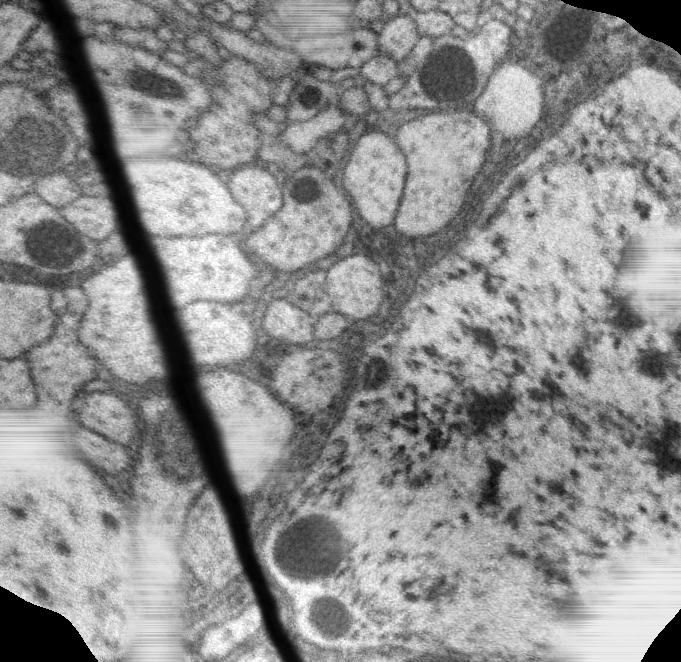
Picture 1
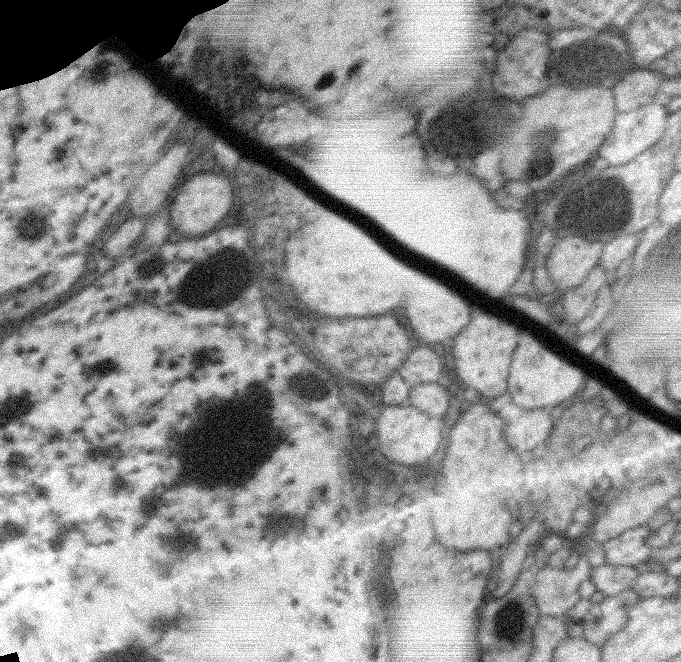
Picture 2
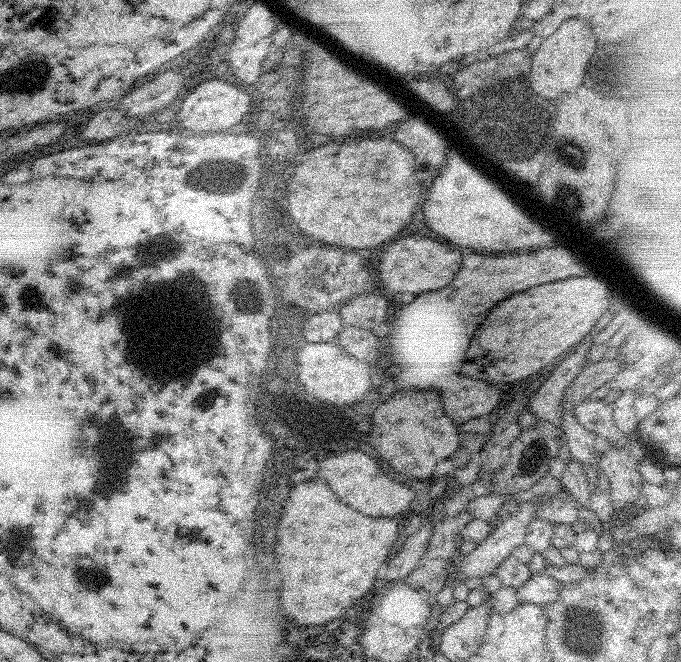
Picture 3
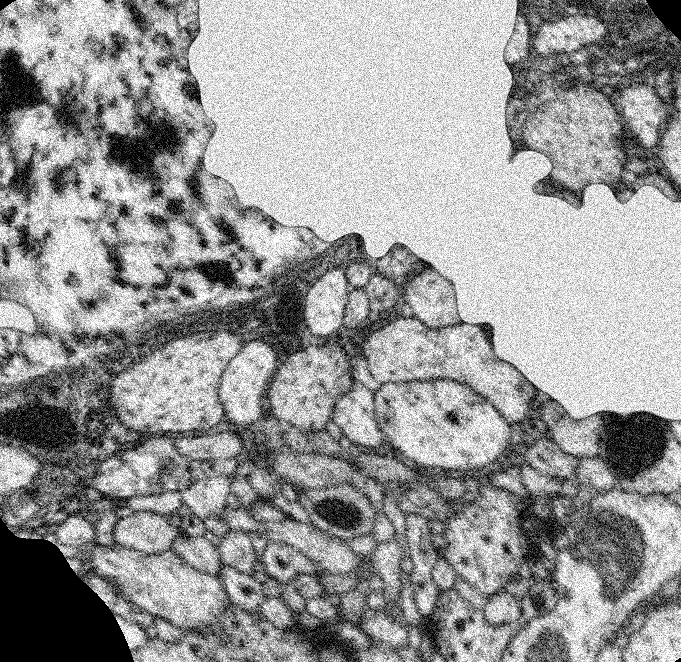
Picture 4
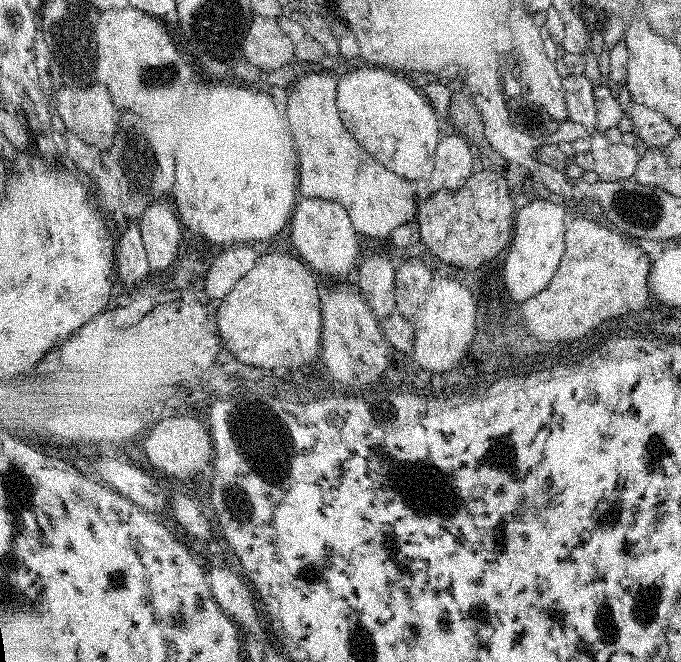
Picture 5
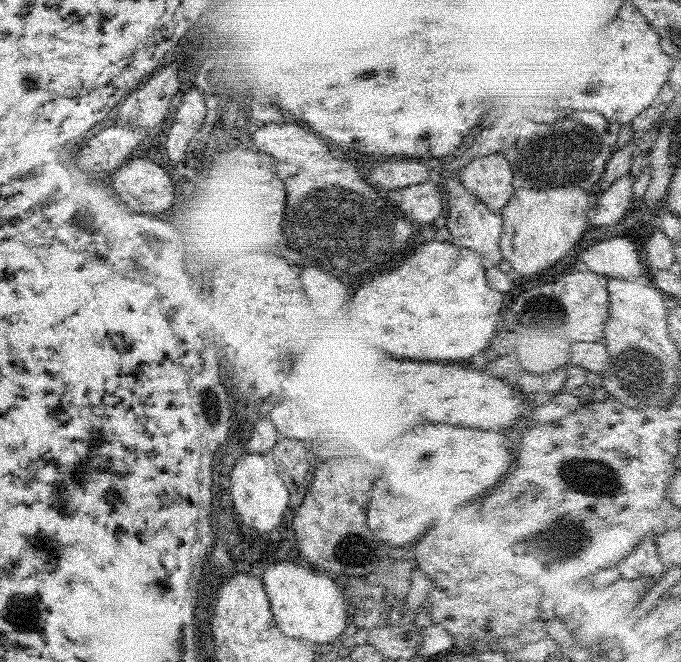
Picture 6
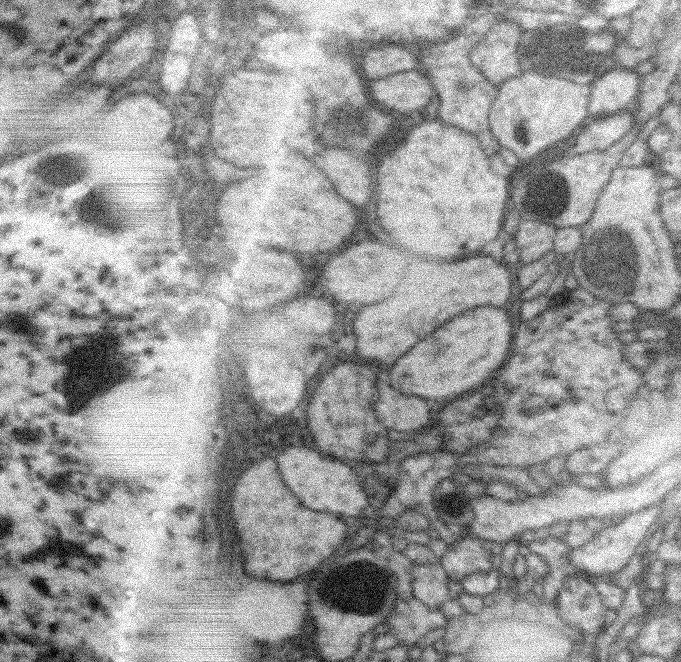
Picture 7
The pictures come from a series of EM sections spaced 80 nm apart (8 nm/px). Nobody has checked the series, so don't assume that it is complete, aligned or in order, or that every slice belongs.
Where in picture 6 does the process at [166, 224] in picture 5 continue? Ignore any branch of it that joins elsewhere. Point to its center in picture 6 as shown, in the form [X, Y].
[425, 202]

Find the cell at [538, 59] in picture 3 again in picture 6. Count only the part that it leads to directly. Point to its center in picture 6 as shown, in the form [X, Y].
[493, 181]

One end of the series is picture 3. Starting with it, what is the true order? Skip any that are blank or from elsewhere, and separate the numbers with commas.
3, 4, 2, 5, 7, 1, 6

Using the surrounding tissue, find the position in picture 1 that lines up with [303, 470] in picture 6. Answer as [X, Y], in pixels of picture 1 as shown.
[303, 278]

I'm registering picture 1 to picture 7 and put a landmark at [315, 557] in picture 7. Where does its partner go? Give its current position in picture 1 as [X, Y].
[446, 121]

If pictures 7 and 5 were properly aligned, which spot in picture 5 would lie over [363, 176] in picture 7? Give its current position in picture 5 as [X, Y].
[235, 252]

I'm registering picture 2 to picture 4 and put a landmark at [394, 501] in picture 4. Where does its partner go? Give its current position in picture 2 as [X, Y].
[591, 435]

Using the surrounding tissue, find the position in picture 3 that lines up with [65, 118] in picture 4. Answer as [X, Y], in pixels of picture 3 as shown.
[61, 517]

